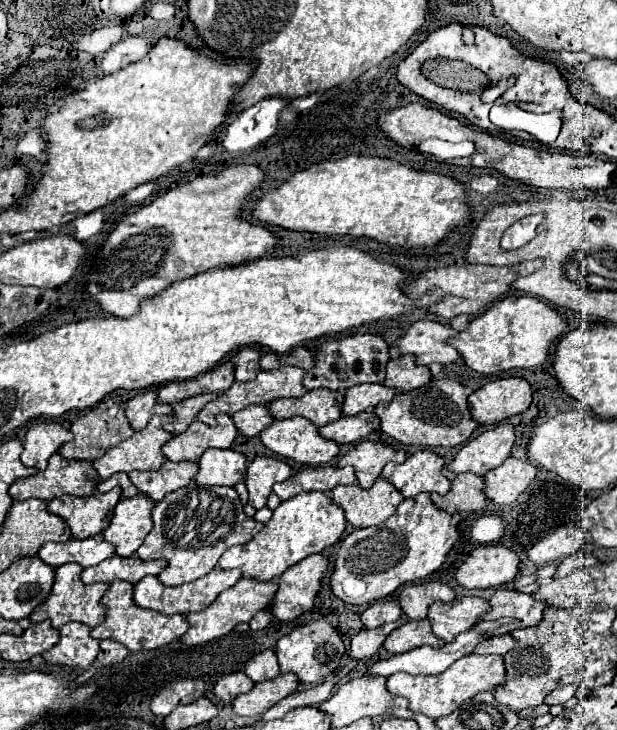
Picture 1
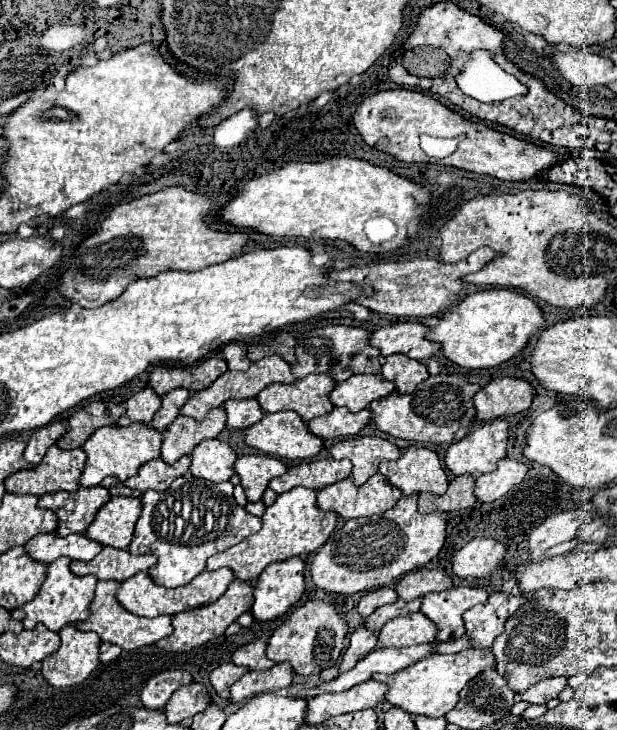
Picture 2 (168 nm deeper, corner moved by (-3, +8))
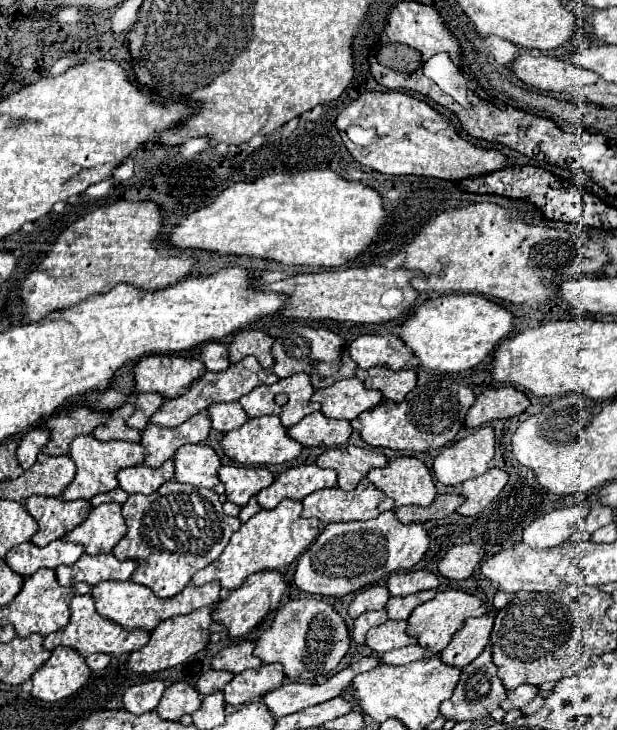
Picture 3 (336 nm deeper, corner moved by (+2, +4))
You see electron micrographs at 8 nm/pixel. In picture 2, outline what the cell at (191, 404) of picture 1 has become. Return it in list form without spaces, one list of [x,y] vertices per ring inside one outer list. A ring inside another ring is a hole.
[[[178,388],[178,390],[172,390],[168,396],[162,396],[162,408],[154,414],[152,426],[164,432],[168,424],[172,424],[180,416],[180,408],[186,404],[190,396],[192,394],[186,388]]]

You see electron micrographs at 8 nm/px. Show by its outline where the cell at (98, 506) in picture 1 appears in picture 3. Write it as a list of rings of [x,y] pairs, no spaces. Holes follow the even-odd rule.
[[[29,496],[25,500],[25,508],[39,524],[39,532],[31,538],[31,542],[43,548],[53,540],[63,538],[71,528],[83,524],[91,510],[91,504],[85,500],[65,502],[61,498]]]

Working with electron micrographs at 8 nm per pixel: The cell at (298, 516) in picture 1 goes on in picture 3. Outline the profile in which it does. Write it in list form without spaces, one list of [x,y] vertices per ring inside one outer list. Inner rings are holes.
[[[283,500],[273,510],[261,510],[251,520],[241,524],[241,528],[231,536],[223,554],[211,562],[207,568],[195,572],[191,584],[207,584],[211,580],[219,580],[223,588],[235,590],[245,582],[247,576],[261,572],[261,570],[283,570],[293,560],[299,558],[301,552],[317,538],[319,534],[319,520],[315,518],[301,518],[301,502]]]

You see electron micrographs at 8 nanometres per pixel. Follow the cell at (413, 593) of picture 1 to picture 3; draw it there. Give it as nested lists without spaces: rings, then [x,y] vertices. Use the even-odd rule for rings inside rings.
[[[429,570],[417,572],[395,572],[387,580],[387,588],[391,596],[409,596],[421,590],[437,590],[439,580]]]

